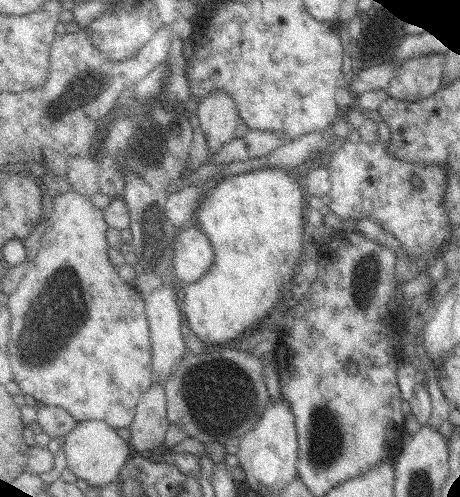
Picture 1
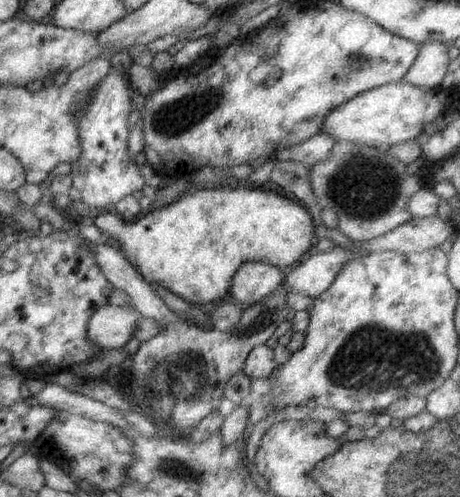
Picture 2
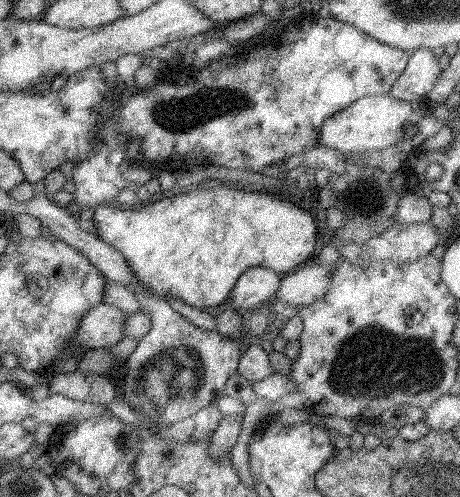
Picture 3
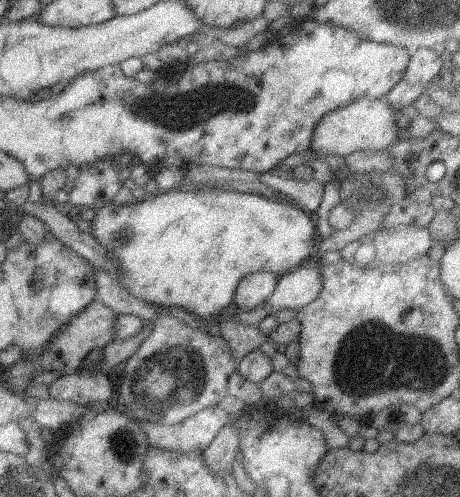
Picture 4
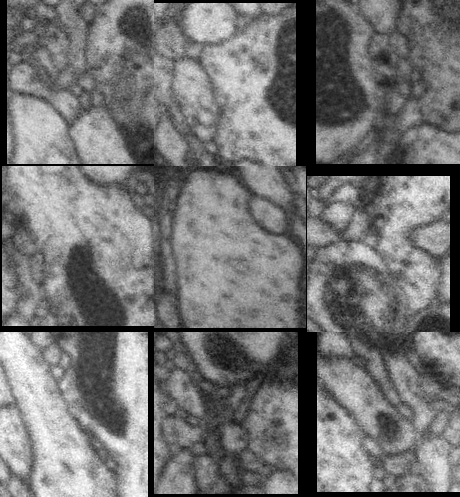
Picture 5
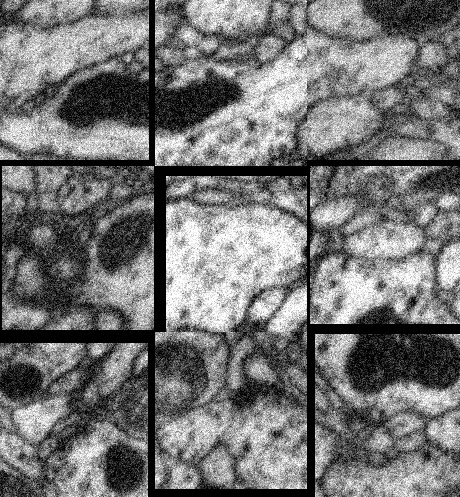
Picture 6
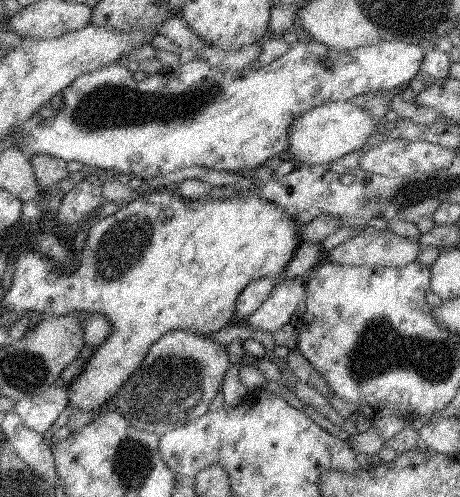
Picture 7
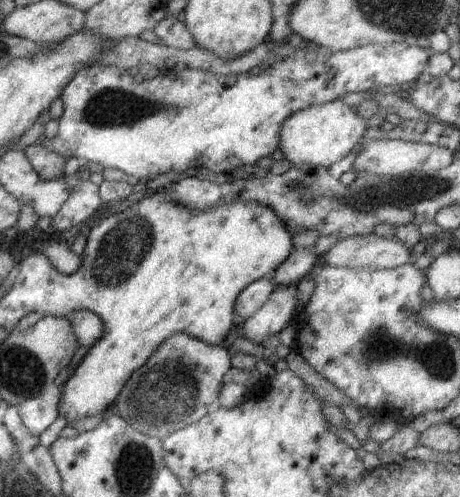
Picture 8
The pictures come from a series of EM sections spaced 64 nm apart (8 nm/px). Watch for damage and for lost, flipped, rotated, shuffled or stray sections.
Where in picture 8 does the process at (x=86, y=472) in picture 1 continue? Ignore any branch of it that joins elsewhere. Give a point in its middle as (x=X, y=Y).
(x=451, y=277)

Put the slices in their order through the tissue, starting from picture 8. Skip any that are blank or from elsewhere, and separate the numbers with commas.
8, 7, 6, 5, 4, 3, 2, 1

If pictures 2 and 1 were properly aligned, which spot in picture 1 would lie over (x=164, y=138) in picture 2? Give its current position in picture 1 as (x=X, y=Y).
(x=359, y=251)

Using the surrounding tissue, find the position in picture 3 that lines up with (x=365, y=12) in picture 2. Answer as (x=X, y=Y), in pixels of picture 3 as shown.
(x=359, y=22)

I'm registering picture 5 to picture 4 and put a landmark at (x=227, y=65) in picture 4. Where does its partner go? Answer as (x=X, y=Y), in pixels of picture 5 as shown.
(x=51, y=272)

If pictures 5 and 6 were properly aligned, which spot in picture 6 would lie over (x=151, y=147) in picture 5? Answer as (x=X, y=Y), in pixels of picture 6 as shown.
(x=344, y=170)

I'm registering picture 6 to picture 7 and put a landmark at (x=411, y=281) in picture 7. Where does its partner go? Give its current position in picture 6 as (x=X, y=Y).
(x=414, y=273)

